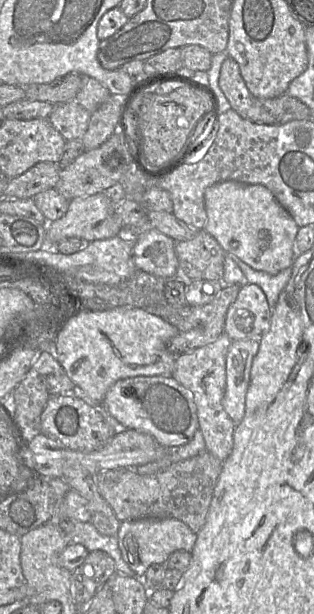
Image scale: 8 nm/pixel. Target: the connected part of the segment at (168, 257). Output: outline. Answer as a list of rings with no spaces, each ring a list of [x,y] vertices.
[[[155,228],[140,231],[133,247],[133,262],[138,269],[164,278],[175,277],[179,271],[179,262],[175,253],[176,241]]]

